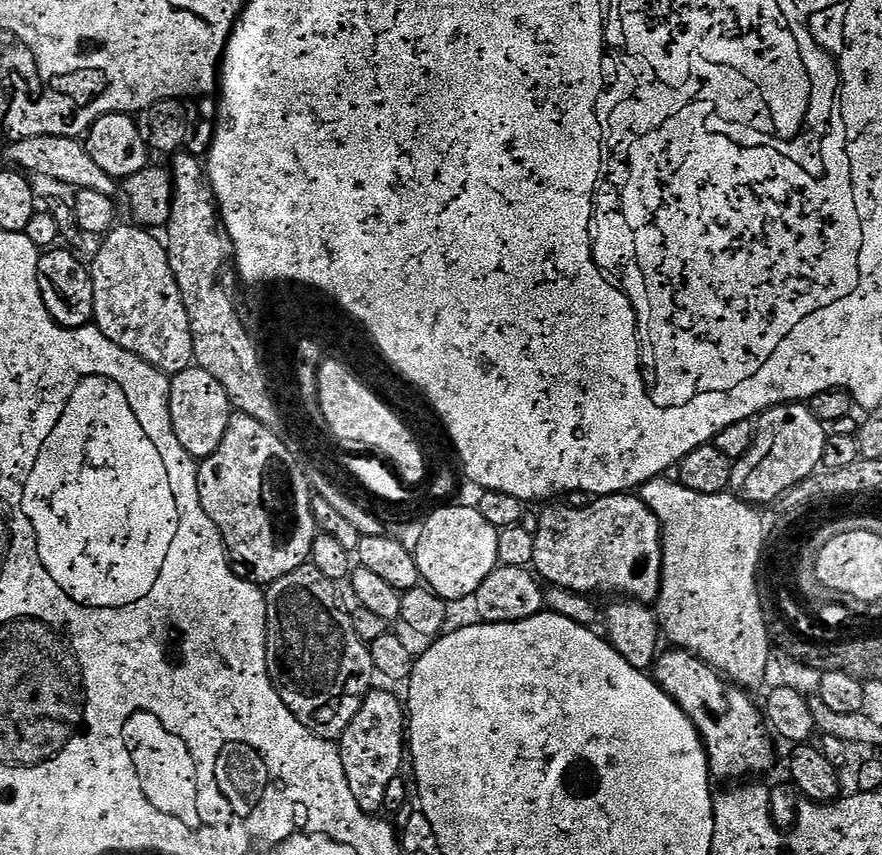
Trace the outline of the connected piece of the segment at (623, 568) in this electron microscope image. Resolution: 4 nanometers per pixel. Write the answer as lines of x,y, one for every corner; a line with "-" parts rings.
617,494
593,499
587,508
548,508
534,527
534,572
541,581
581,594
617,592
615,595
655,605
663,582
664,538
658,517
636,494

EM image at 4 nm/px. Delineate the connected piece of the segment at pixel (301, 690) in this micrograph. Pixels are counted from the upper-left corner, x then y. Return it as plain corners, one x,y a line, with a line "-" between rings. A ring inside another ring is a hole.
311,562
282,574
273,584
267,585
268,602
268,671
272,673
272,683
284,705
289,708
315,736
323,740
339,741
344,732
354,722
354,714
362,706
368,693
373,691
372,676
377,675
375,662
371,658
369,645
358,638
351,615
340,605
336,597
337,585
322,574

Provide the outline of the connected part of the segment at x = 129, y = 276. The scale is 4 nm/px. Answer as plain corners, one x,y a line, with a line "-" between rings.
117,226
103,237
100,253
94,264
94,279
96,282
96,315
95,327
101,334
137,358
146,361
153,367
167,374
185,372
193,367
195,354
194,338
188,311
182,298
182,290
170,268
170,258
167,247
155,240
151,231
139,226
123,228

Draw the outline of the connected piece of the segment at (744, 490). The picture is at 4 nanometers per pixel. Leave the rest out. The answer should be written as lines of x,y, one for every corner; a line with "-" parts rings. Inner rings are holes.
807,403
779,404
758,417
754,446
732,470
732,488
745,504
761,506
783,501
792,488
815,475
823,462
830,432

